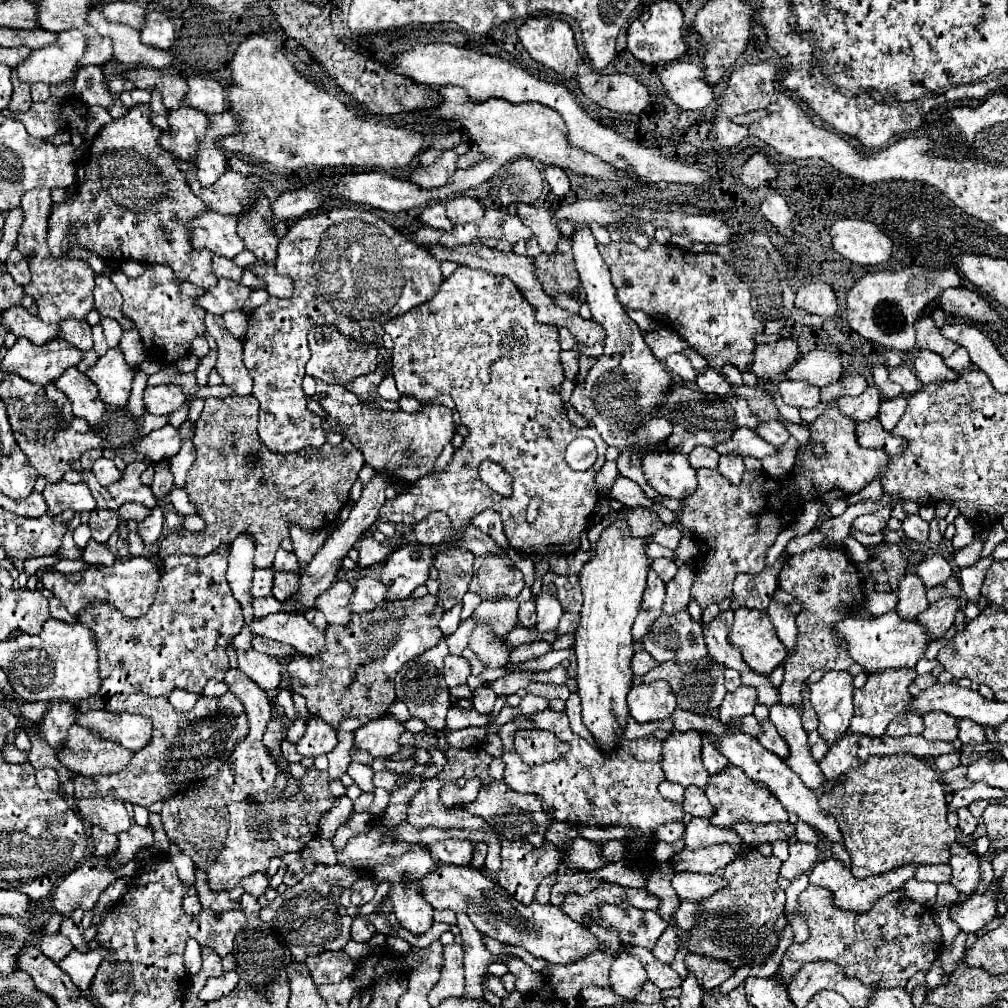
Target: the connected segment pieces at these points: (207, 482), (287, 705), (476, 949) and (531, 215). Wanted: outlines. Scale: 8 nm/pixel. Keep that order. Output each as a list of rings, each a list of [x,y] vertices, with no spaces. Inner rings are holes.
[[[229,396],[229,398],[209,398],[205,408],[197,420],[195,430],[195,448],[197,460],[193,462],[187,474],[187,494],[189,502],[197,508],[197,514],[205,520],[205,528],[199,532],[189,532],[185,528],[173,530],[165,534],[161,540],[159,556],[167,558],[171,554],[193,554],[207,556],[223,542],[233,542],[237,534],[249,534],[255,540],[255,568],[273,568],[275,552],[281,546],[283,538],[289,538],[291,526],[299,526],[301,530],[323,530],[329,528],[341,508],[349,502],[349,490],[359,478],[359,470],[363,468],[363,454],[351,444],[341,442],[339,446],[323,444],[321,448],[303,448],[293,454],[275,454],[265,448],[265,444],[257,436],[257,410],[259,404],[253,396]]]
[[[279,690],[279,694],[275,696],[275,700],[273,700],[273,702],[285,710],[287,718],[295,720],[295,718],[299,716],[299,714],[297,714],[297,710],[295,710],[295,706],[293,706],[293,700],[291,700],[291,692],[289,692],[289,690]]]
[[[457,914],[459,920],[459,930],[461,930],[461,946],[463,946],[463,954],[465,954],[465,992],[463,998],[469,1000],[483,1000],[483,978],[489,974],[487,968],[493,962],[503,962],[509,964],[511,960],[519,960],[515,954],[501,954],[501,956],[493,956],[485,942],[483,936],[479,934],[479,930],[471,924],[469,916],[465,914]]]
[[[517,204],[517,216],[533,232],[539,242],[539,248],[547,254],[557,250],[559,232],[551,224],[551,212],[545,208],[535,208],[531,204]]]

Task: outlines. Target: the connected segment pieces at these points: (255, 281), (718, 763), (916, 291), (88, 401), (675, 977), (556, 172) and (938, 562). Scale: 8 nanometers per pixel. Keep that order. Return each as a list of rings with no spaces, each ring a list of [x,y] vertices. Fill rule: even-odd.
[[[245,268],[245,272],[243,272],[243,278],[239,280],[243,286],[247,286],[247,288],[251,288],[251,290],[257,290],[257,288],[263,288],[265,284],[263,284],[263,280],[259,280],[253,272],[249,272],[247,268]]]
[[[701,734],[701,740],[703,740],[703,764],[707,768],[709,774],[717,774],[721,770],[725,770],[729,766],[729,760],[715,748],[715,742],[707,740],[707,736]]]
[[[907,266],[899,270],[869,272],[847,294],[847,322],[859,336],[887,348],[911,354],[915,350],[915,320],[923,308],[935,300],[941,290],[961,286],[961,278],[953,268],[921,268]]]
[[[71,366],[59,378],[55,378],[53,384],[71,400],[75,416],[87,420],[89,424],[99,422],[101,414],[105,412],[105,406],[97,396],[95,384],[83,372]]]
[[[635,946],[631,952],[633,952],[633,956],[643,964],[643,968],[647,970],[647,978],[649,978],[653,984],[657,984],[661,990],[673,988],[673,986],[681,986],[683,980],[679,978],[679,974],[673,972],[669,964],[659,962],[647,948]]]
[[[547,166],[545,168],[545,176],[547,176],[549,188],[551,188],[553,194],[557,194],[559,198],[563,198],[569,192],[569,178],[567,178],[567,174],[565,174],[563,168],[559,168],[559,166]]]
[[[933,554],[933,556],[925,556],[915,566],[915,574],[921,578],[925,588],[933,588],[933,586],[941,584],[943,580],[947,580],[953,574],[953,568],[947,558]]]

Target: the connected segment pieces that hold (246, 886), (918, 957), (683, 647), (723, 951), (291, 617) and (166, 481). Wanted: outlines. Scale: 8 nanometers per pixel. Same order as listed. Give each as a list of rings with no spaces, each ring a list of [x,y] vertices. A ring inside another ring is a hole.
[[[251,874],[251,876],[245,876],[241,880],[241,886],[246,893],[261,896],[261,894],[265,894],[267,887],[269,887],[269,880],[265,874]]]
[[[813,884],[799,896],[799,904],[801,916],[809,926],[809,938],[801,944],[789,946],[783,956],[775,978],[785,986],[807,962],[835,962],[847,976],[857,978],[865,986],[905,988],[909,978],[919,970],[931,970],[931,964],[937,960],[943,944],[941,930],[935,926],[933,918],[923,918],[927,912],[925,906],[909,900],[903,888],[879,898],[867,914],[835,908],[831,892]]]
[[[685,610],[671,616],[661,614],[643,636],[643,648],[657,662],[675,660],[685,664],[687,660],[707,656],[701,624],[693,622]]]
[[[757,848],[727,864],[721,872],[727,886],[699,902],[695,928],[681,938],[679,950],[687,948],[691,954],[723,960],[733,968],[765,964],[767,958],[775,954],[781,938],[781,934],[775,932],[775,920],[785,908],[785,892],[777,884],[779,868],[779,858],[761,856]]]
[[[277,612],[265,618],[251,620],[249,628],[251,634],[289,644],[305,656],[317,656],[319,648],[323,648],[325,644],[323,630],[317,630],[313,624],[309,624],[303,614]]]
[[[169,462],[155,466],[155,478],[153,478],[151,490],[153,490],[157,500],[165,498],[169,494],[169,490],[173,488],[173,476],[171,476],[171,470],[167,466],[169,466]]]

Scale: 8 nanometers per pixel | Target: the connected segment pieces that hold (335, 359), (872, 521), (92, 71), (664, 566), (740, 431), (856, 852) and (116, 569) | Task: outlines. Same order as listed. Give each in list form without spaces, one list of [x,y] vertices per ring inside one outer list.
[[[335,326],[311,328],[309,348],[311,348],[311,358],[307,362],[307,376],[323,380],[325,384],[344,386],[357,376],[369,374],[377,369],[376,348],[374,346],[363,348],[363,344],[355,344],[349,336],[343,336]]]
[[[885,506],[873,514],[867,514],[867,516],[859,516],[855,522],[853,522],[853,530],[857,532],[865,532],[865,534],[875,534],[879,532],[881,528],[887,526],[887,520],[891,518],[891,506]]]
[[[83,66],[77,70],[77,82],[75,82],[75,94],[81,102],[87,106],[103,106],[109,108],[113,104],[111,92],[107,90],[105,76],[101,74],[99,66]]]
[[[657,558],[651,562],[651,568],[661,576],[663,582],[669,582],[677,574],[677,566],[671,558]]]
[[[737,428],[733,432],[733,436],[729,440],[725,440],[723,444],[715,446],[715,450],[719,454],[739,452],[739,454],[743,454],[743,458],[747,458],[747,456],[765,458],[765,456],[775,454],[775,446],[767,444],[765,440],[761,440],[755,432],[751,432],[751,428]]]
[[[911,754],[871,756],[867,762],[851,768],[845,780],[835,784],[819,798],[819,806],[827,810],[839,824],[845,848],[851,854],[851,872],[857,880],[891,872],[903,864],[941,864],[949,860],[949,846],[957,840],[957,830],[947,824],[947,802],[937,772],[921,758]]]
[[[147,556],[129,558],[127,562],[115,560],[115,564],[111,568],[87,564],[87,568],[81,572],[79,582],[71,582],[65,574],[51,572],[51,570],[45,572],[45,576],[43,576],[45,588],[51,590],[53,596],[57,596],[63,602],[63,606],[69,610],[71,616],[77,618],[79,610],[92,602],[107,602],[129,620],[147,614],[147,610],[151,608],[151,604],[155,600],[159,580],[161,580],[161,568],[157,564],[153,564]]]

